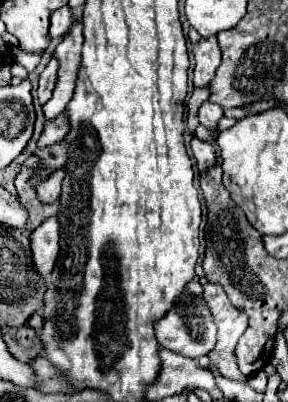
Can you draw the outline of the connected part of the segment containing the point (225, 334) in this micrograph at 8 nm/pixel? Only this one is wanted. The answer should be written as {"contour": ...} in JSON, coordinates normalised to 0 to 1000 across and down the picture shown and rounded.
{"contour":[[[715,704],[708,709],[708,729],[701,729],[729,779],[736,779],[736,794],[757,813],[757,833],[750,833],[750,863],[743,873],[722,883],[729,898],[750,903],[750,913],[764,918],[764,928],[785,938],[785,943],[806,943],[806,948],[854,948],[861,938],[847,938],[819,908],[819,893],[813,893],[813,863],[833,843],[833,833],[854,823],[861,813],[861,789],[819,769],[778,719],[764,709],[743,709],[743,704]]]}

